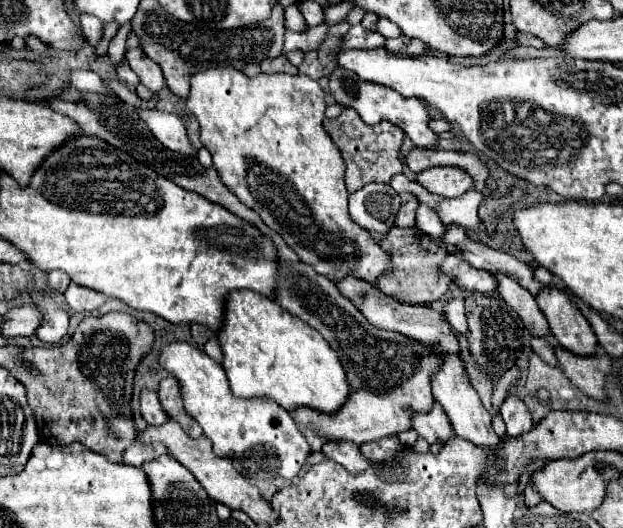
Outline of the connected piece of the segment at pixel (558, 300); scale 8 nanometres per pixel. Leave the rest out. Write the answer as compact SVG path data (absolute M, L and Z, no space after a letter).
M543 287L535 297L539 309L549 321L549 329L561 347L575 355L593 355L597 337L583 317L581 309L573 303L571 293L561 287Z

